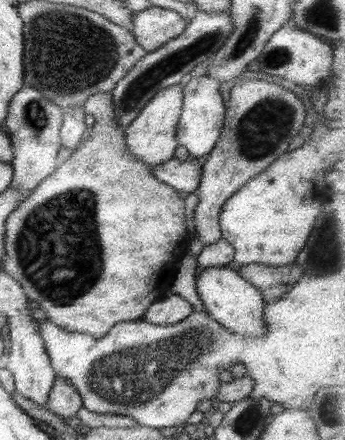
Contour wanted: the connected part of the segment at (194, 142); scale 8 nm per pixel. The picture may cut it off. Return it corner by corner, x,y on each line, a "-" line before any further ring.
205,75
192,77
183,89
184,101
177,126
177,142
179,146
184,146
194,159
210,154
220,139
226,115
224,100
219,92
220,86
216,78
212,80

